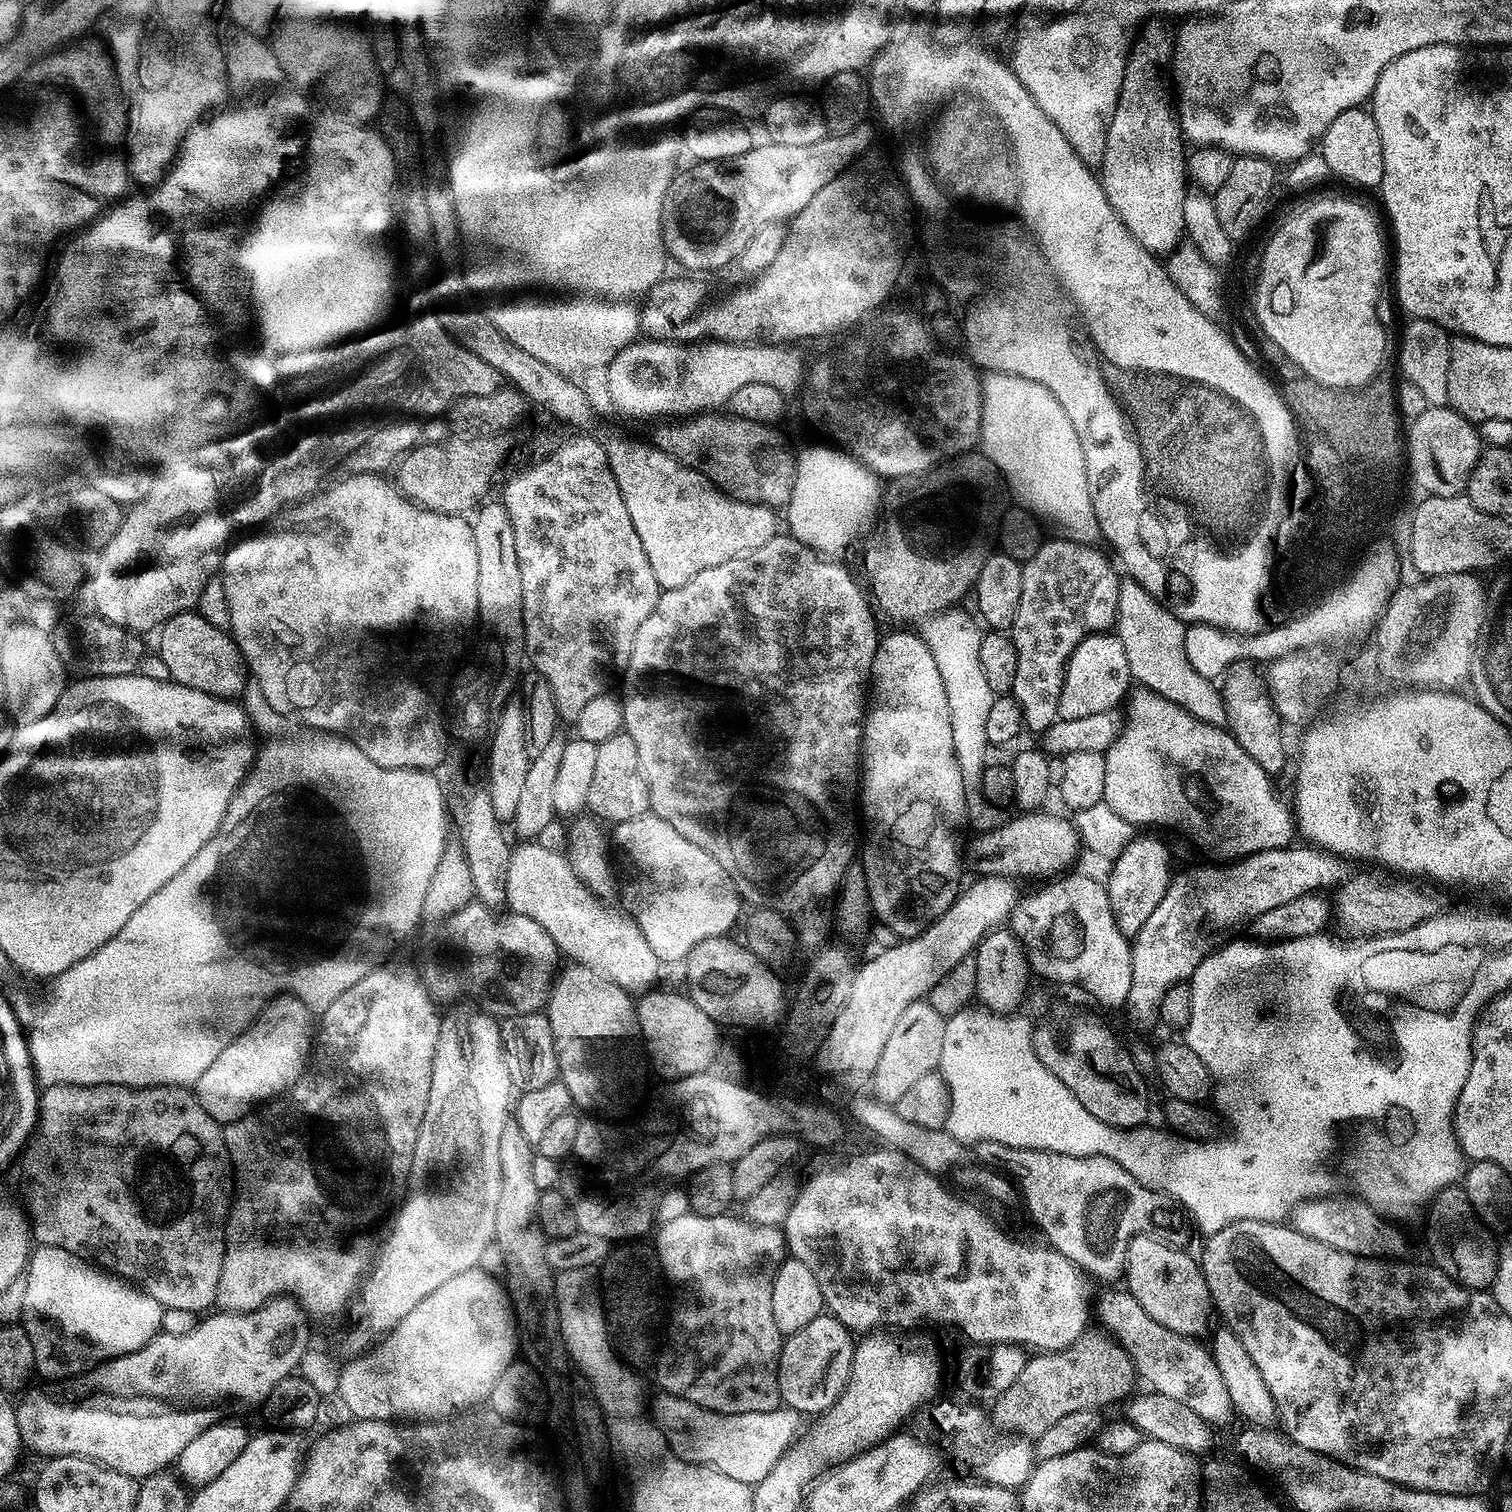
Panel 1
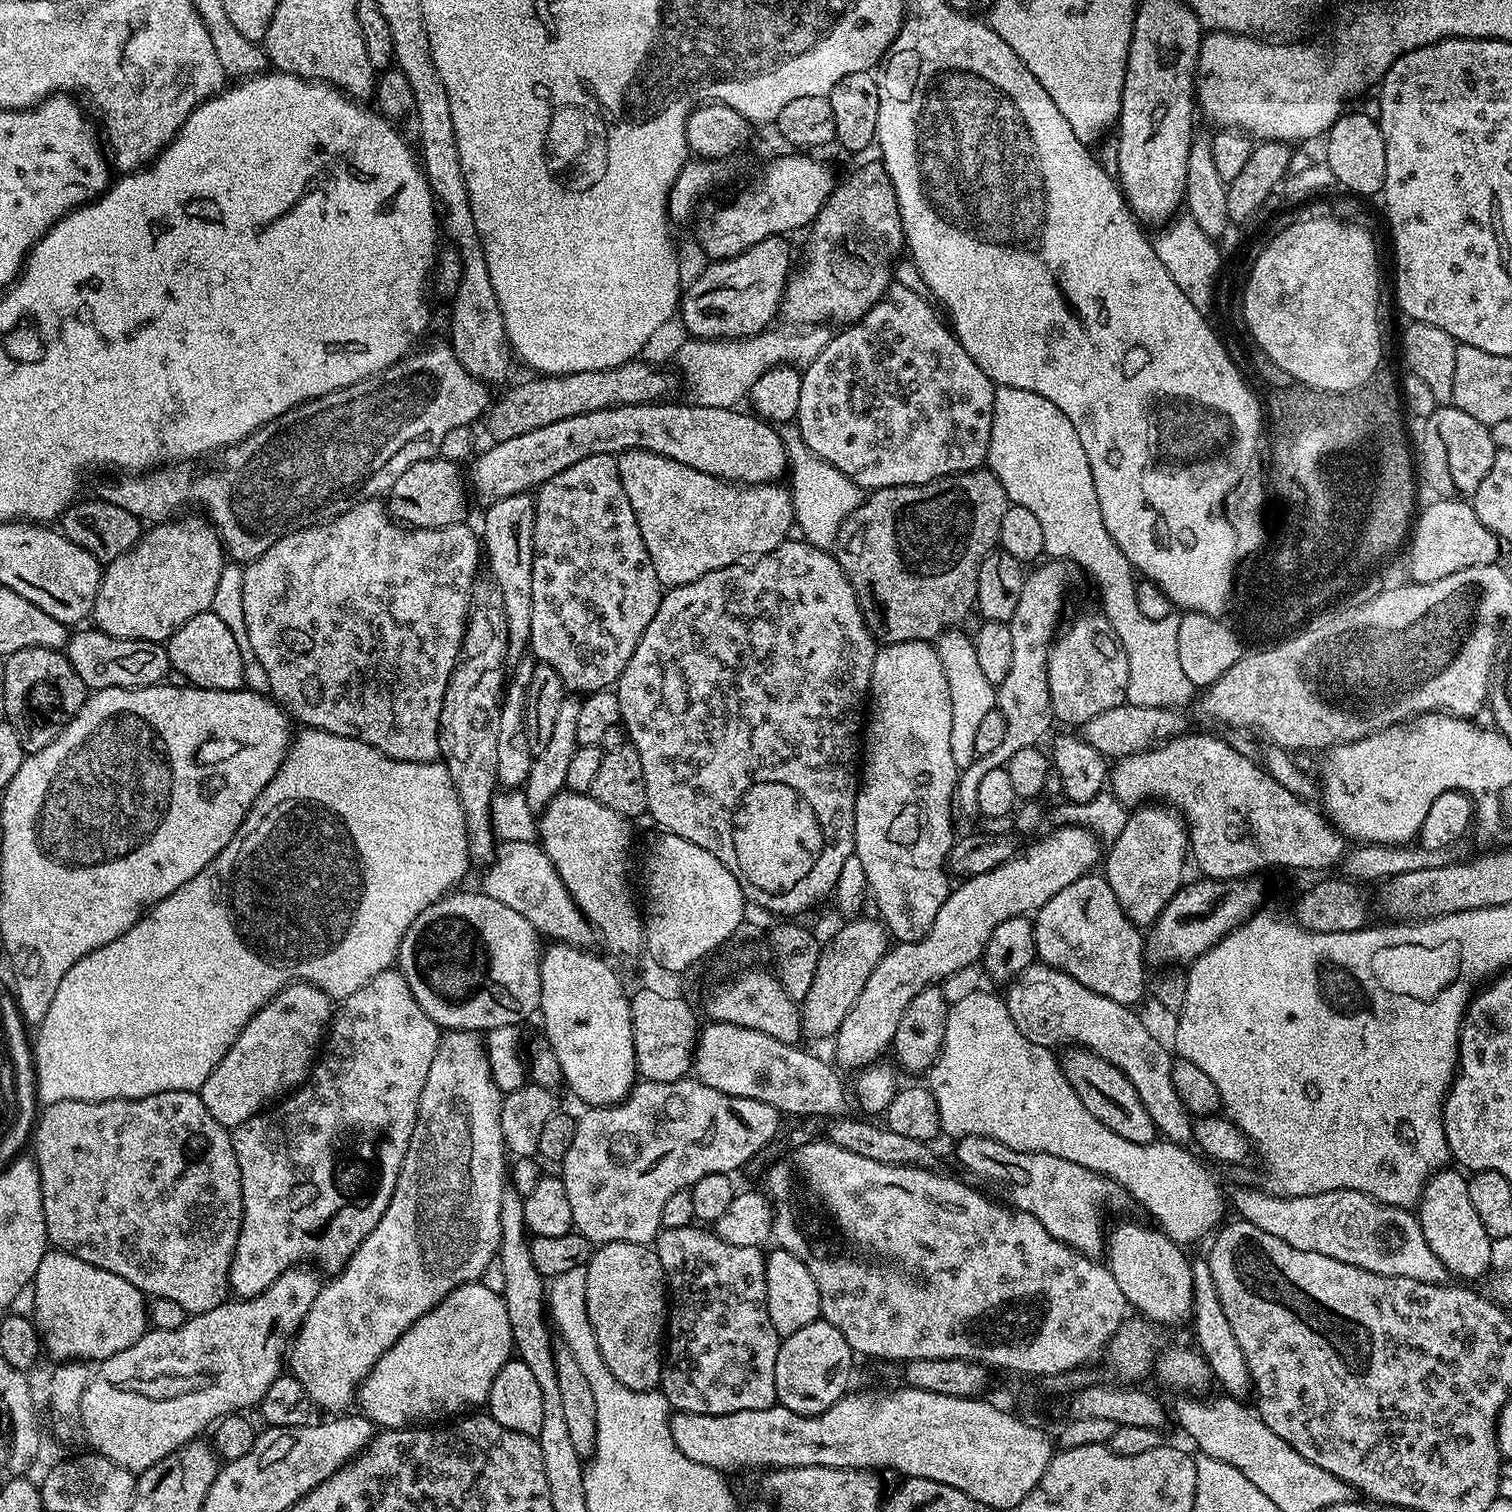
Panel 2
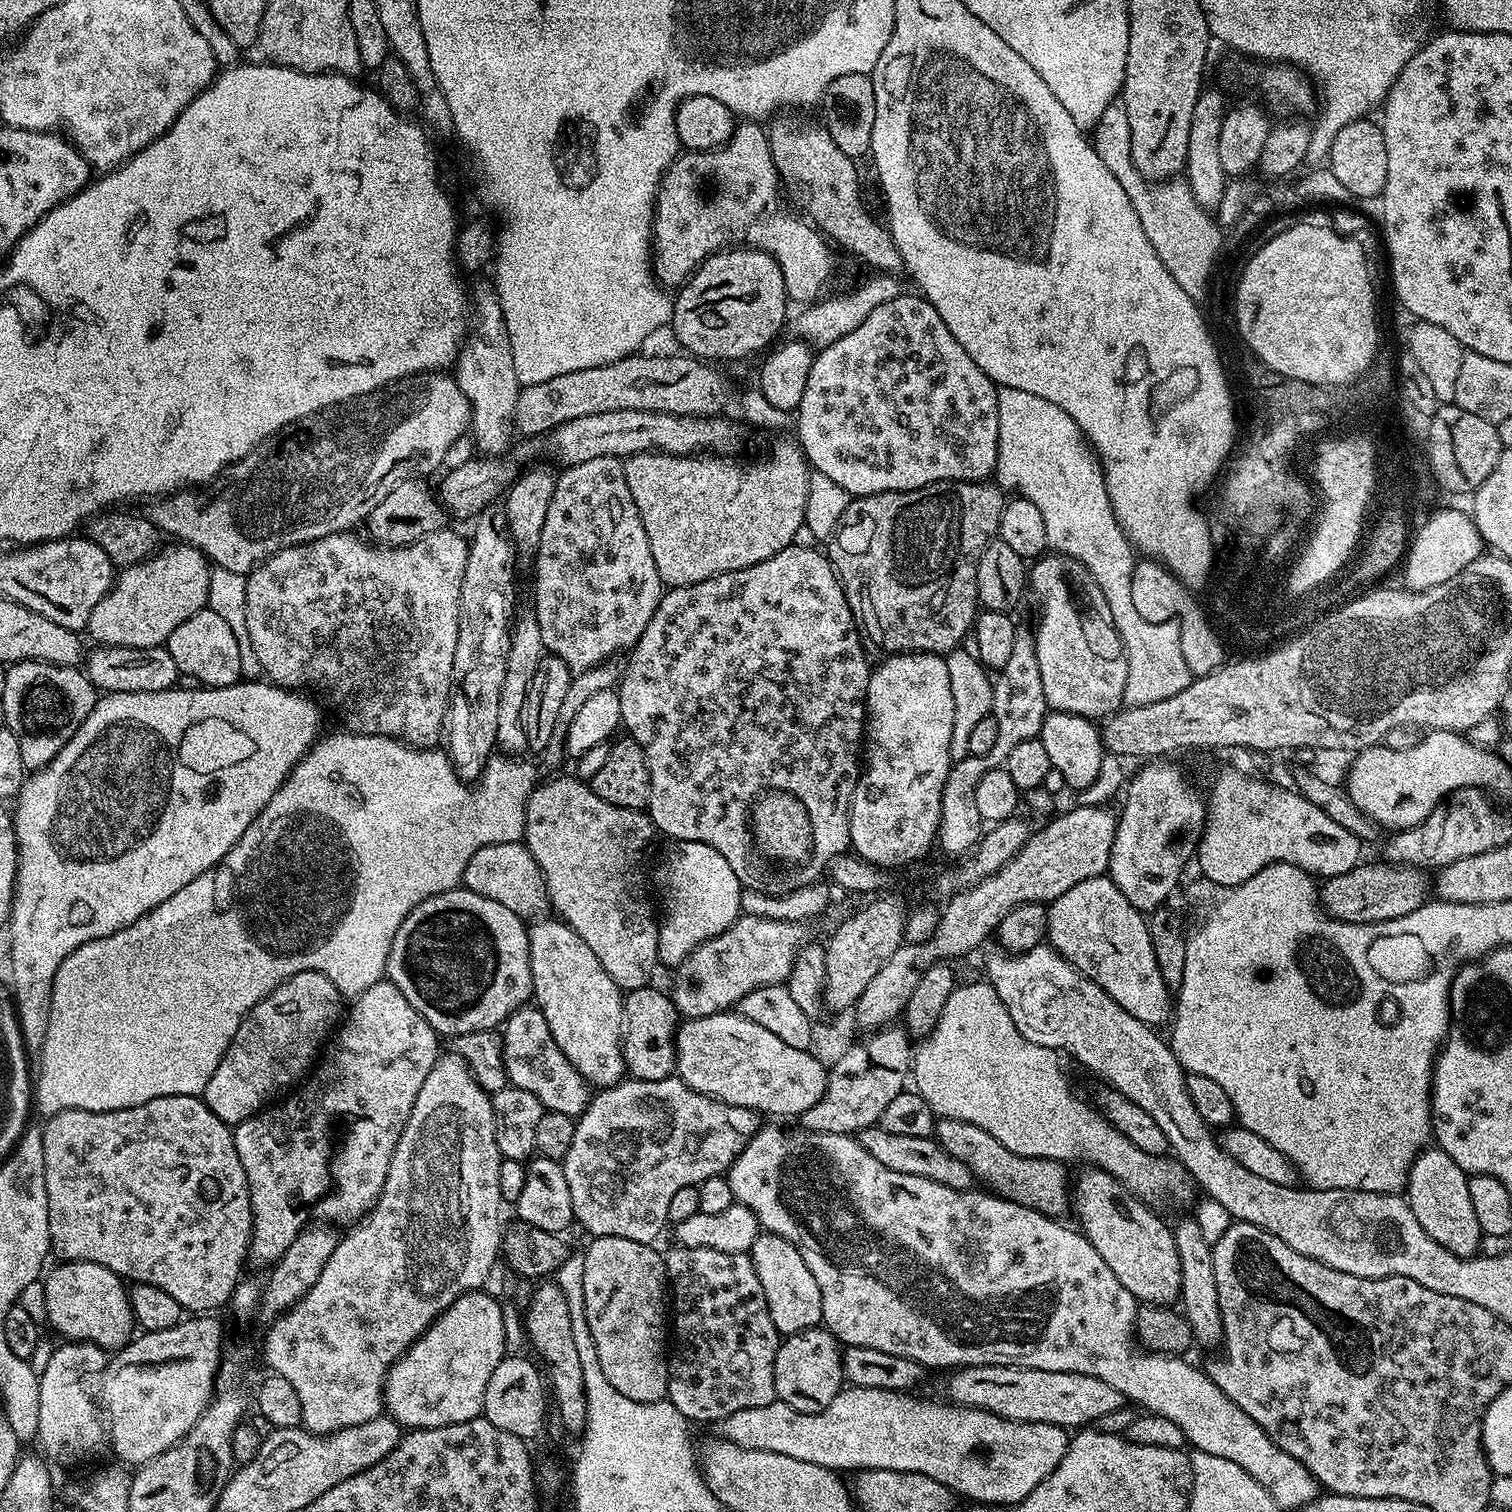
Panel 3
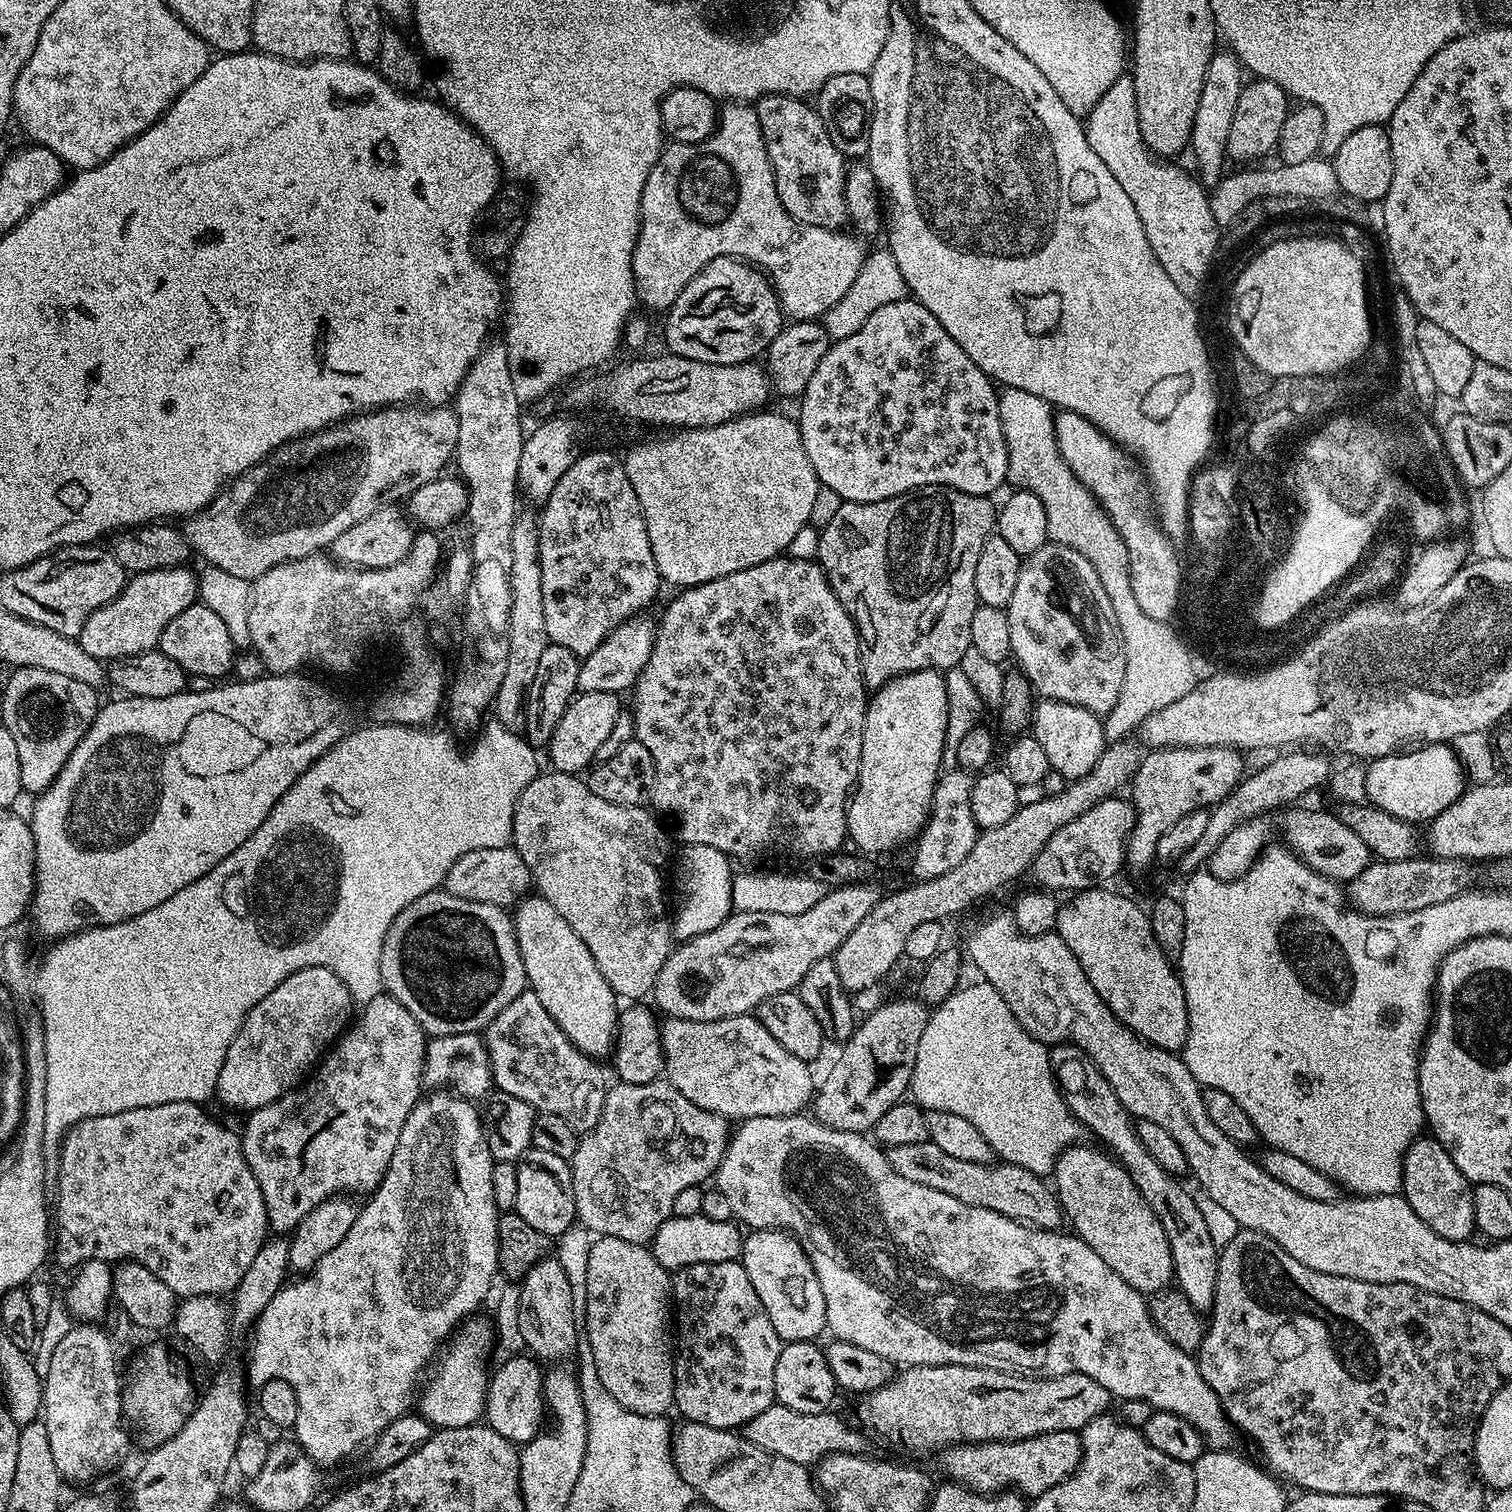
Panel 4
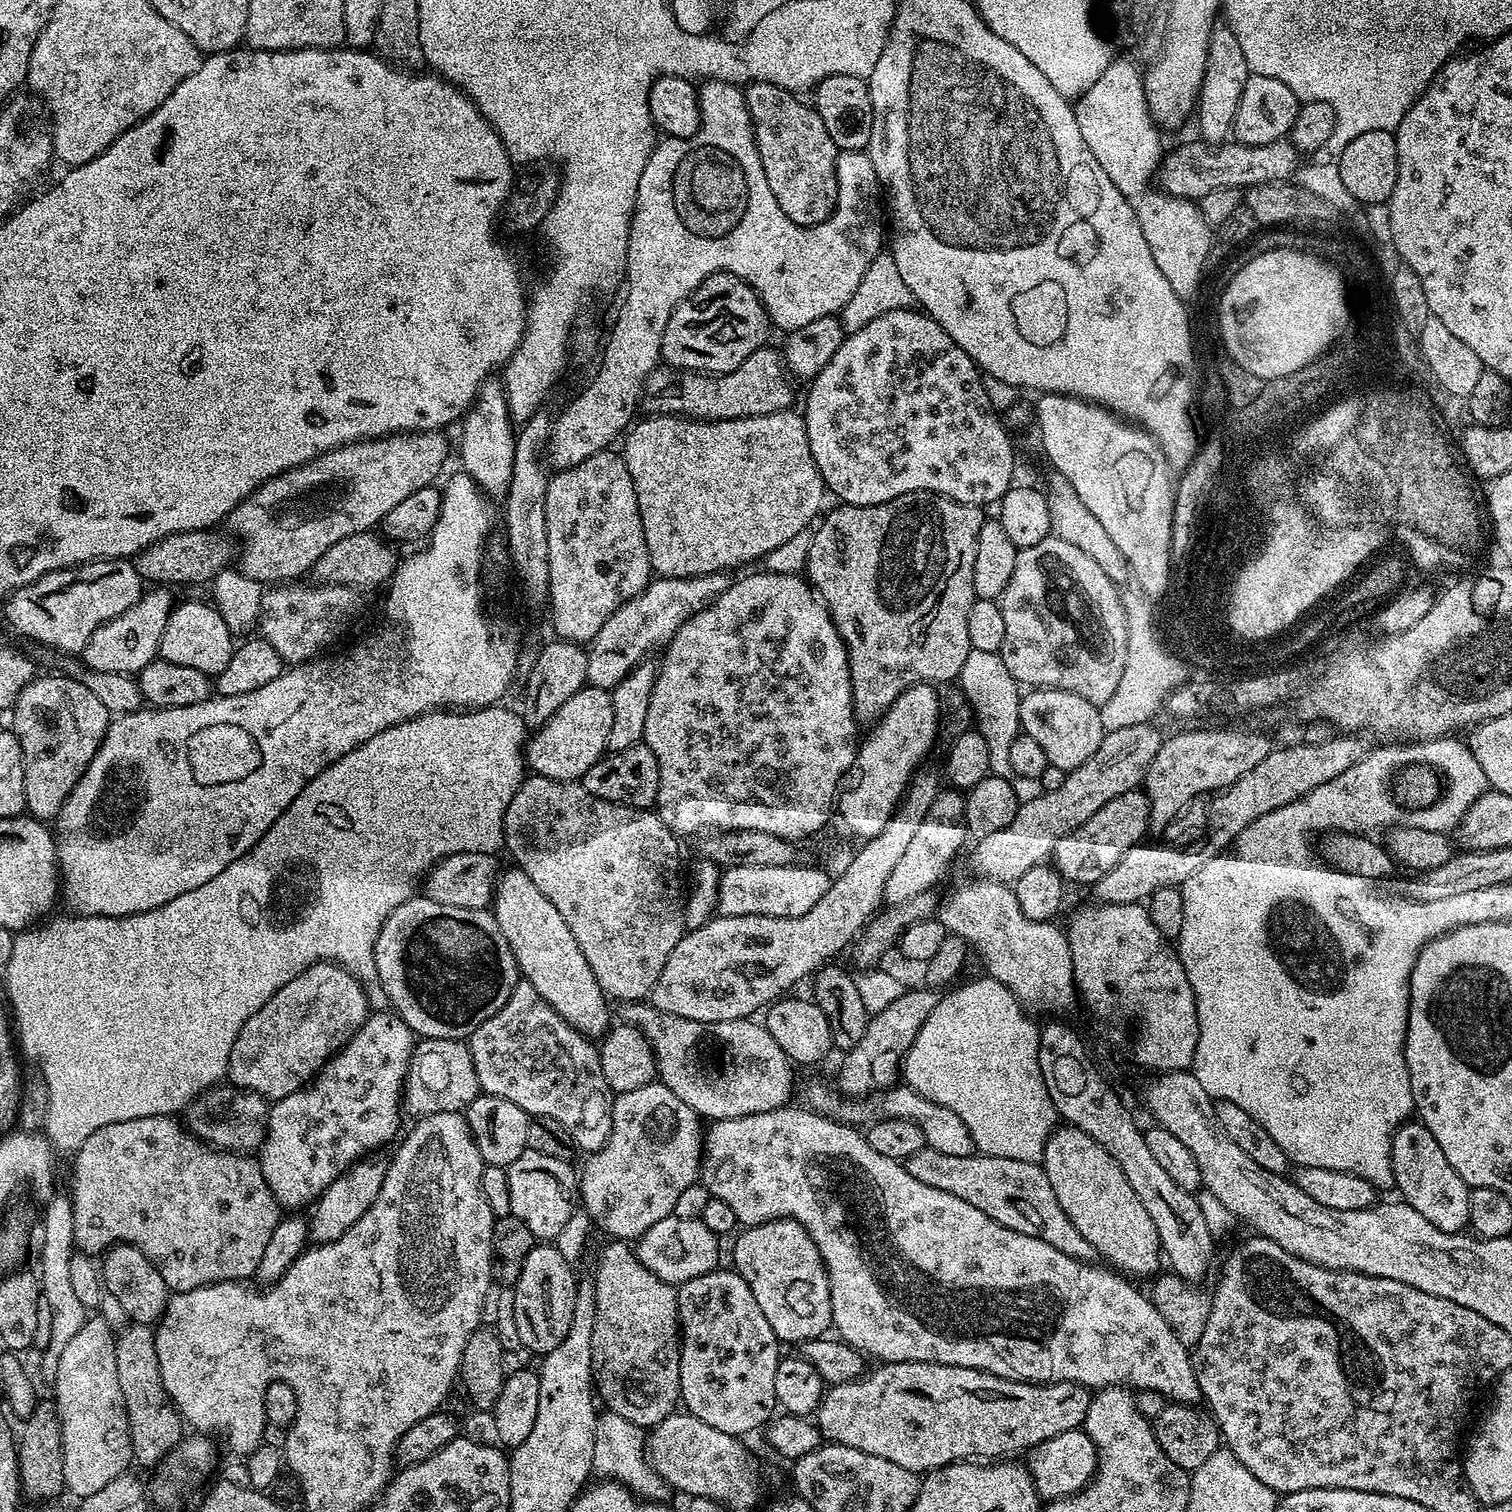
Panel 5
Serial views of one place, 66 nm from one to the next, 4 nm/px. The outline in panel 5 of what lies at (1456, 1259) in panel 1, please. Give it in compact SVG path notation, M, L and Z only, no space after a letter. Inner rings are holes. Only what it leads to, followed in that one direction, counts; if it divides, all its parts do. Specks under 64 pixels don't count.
M1405 1122L1392 1139L1392 1179L1395 1191L1400 1191L1403 1203L1409 1204L1426 1222L1438 1226L1443 1232L1463 1233L1469 1227L1469 1186L1458 1178L1454 1166L1442 1154L1442 1146L1425 1124Z

